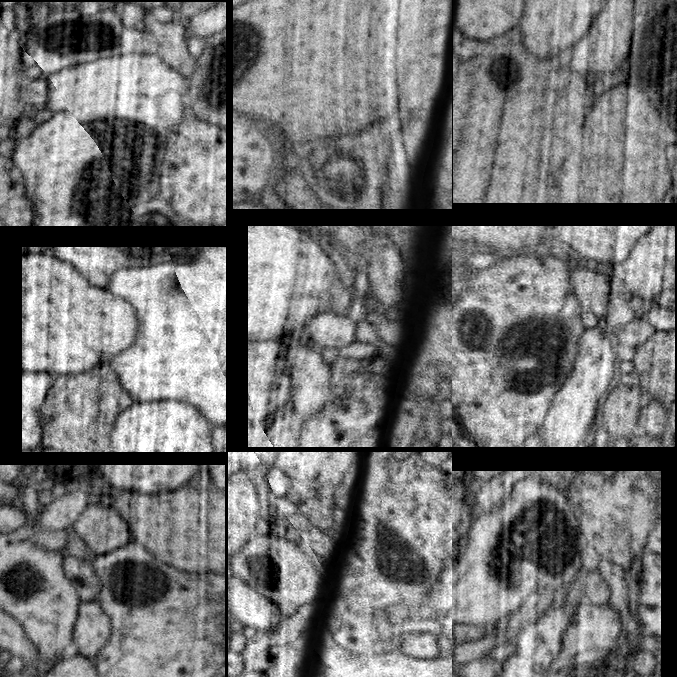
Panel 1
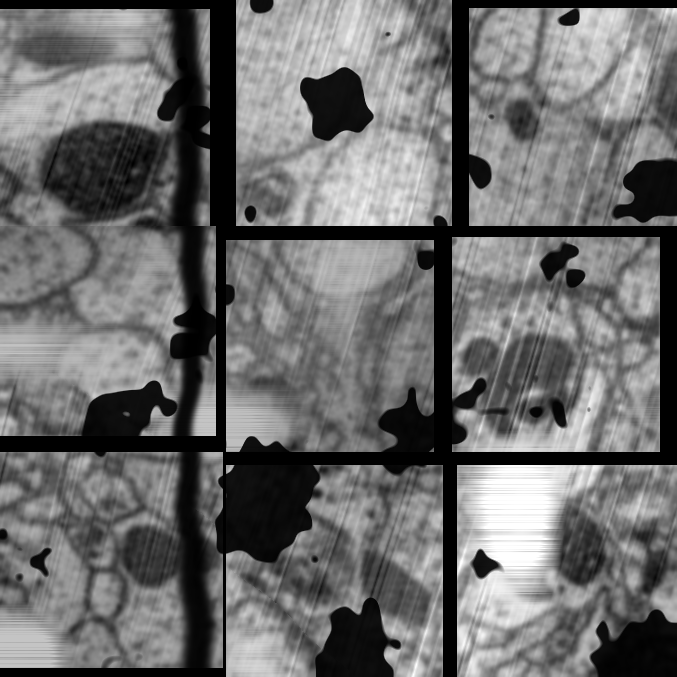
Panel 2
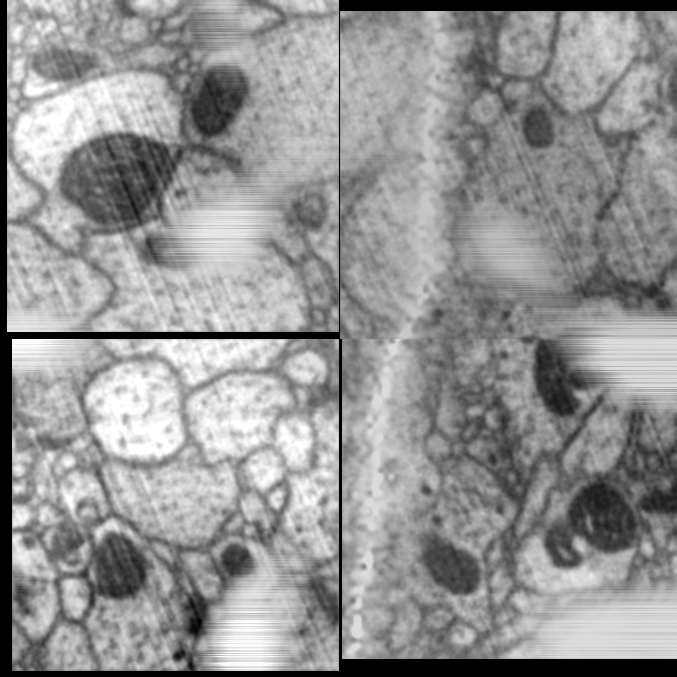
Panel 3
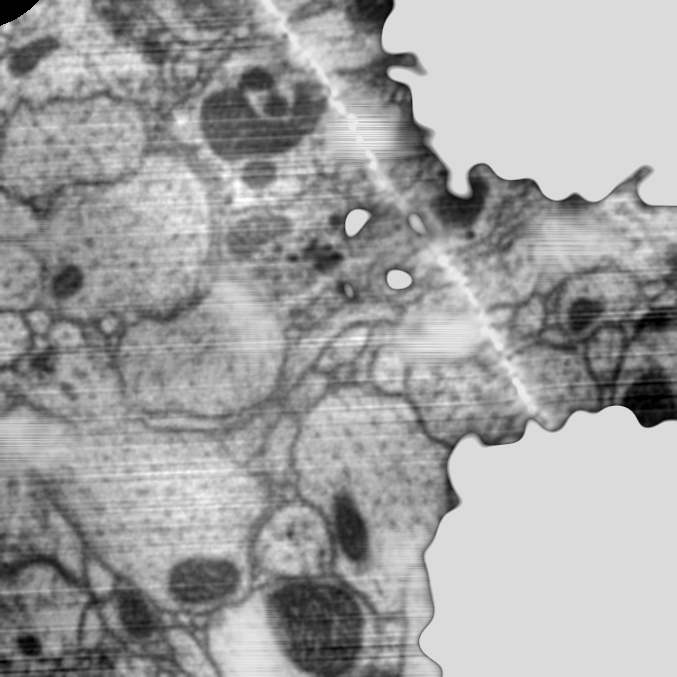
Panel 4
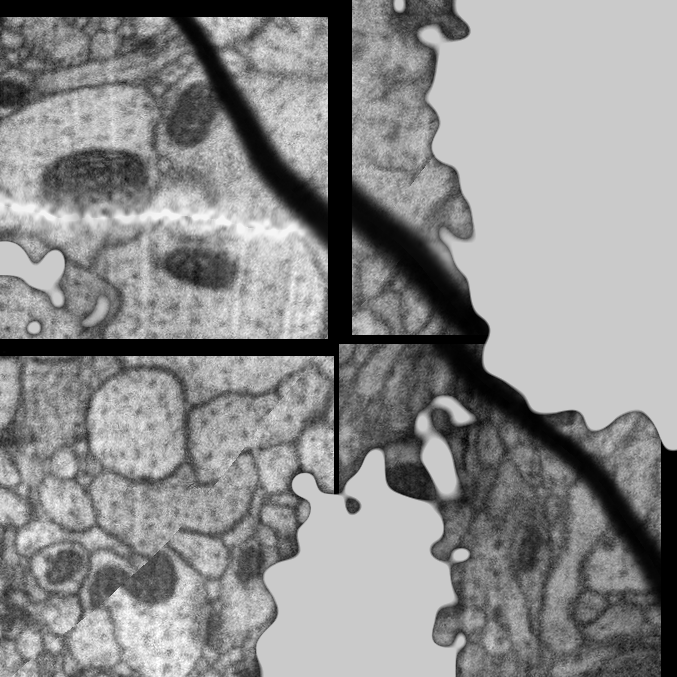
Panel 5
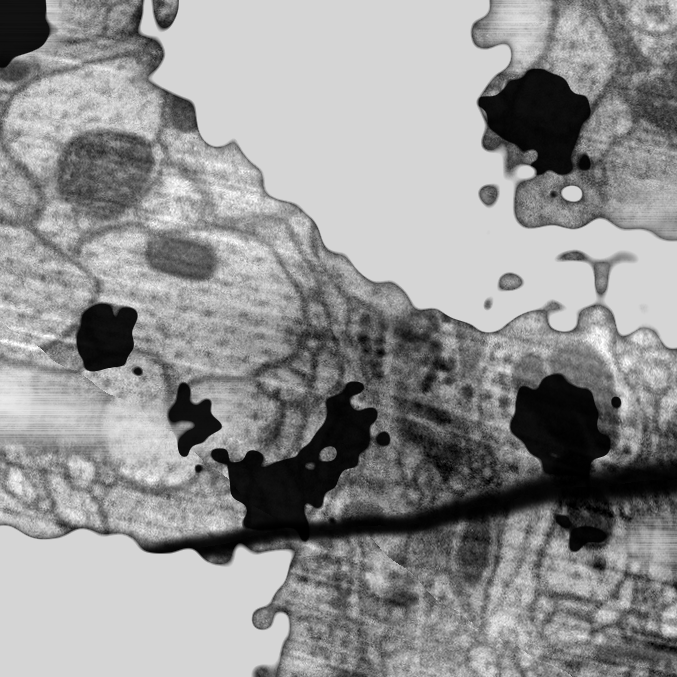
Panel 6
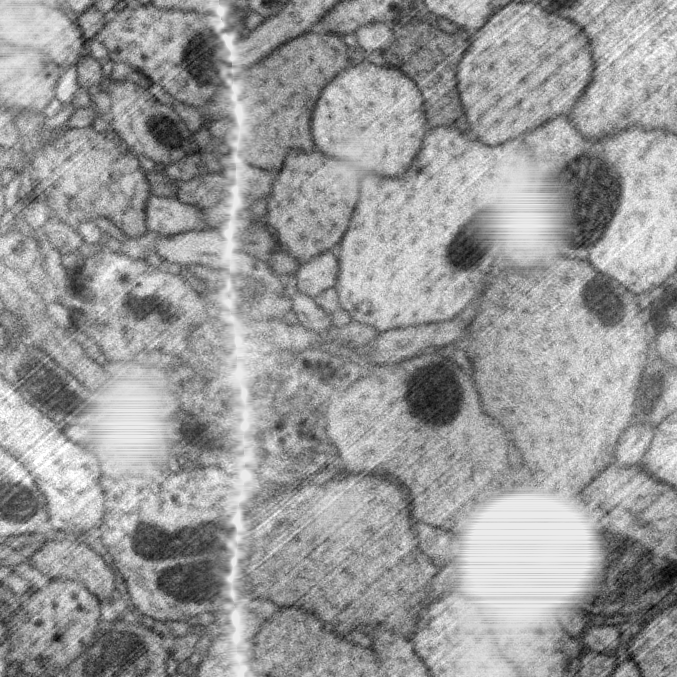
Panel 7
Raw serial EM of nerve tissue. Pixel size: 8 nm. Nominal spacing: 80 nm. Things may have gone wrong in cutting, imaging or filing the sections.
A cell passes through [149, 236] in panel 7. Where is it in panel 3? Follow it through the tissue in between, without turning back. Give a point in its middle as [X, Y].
[293, 437]

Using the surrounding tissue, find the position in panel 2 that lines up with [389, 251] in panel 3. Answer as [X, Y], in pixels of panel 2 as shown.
[360, 216]

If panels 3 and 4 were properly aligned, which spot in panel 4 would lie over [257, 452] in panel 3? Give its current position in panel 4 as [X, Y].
[484, 368]

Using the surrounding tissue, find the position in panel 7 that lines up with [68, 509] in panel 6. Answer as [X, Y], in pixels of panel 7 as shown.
[345, 6]

